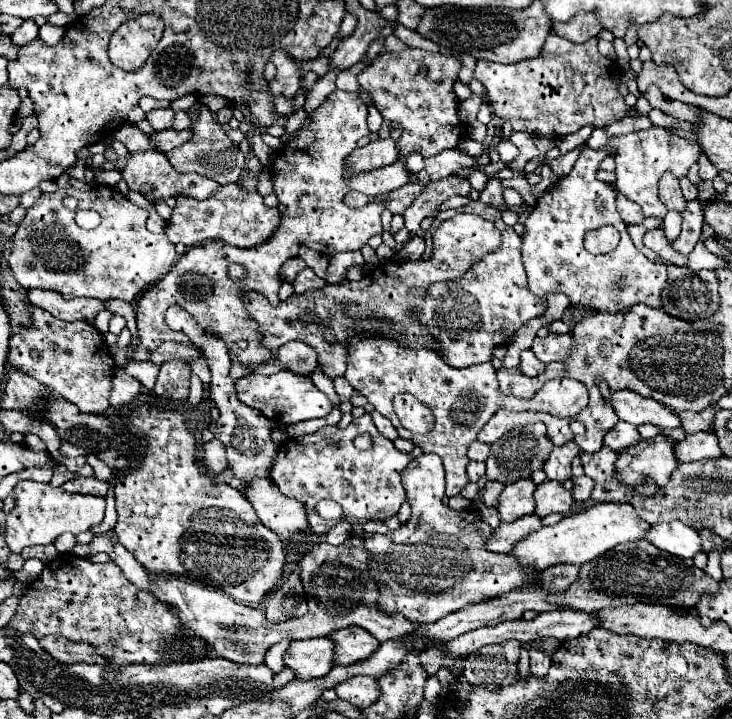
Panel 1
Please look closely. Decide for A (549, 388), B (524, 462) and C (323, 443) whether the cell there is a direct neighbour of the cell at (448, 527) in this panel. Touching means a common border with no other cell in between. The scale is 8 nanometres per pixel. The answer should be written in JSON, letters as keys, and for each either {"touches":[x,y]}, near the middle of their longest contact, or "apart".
{"A":{"touches":[442,466]},"B":"apart","C":{"touches":[401,480]}}

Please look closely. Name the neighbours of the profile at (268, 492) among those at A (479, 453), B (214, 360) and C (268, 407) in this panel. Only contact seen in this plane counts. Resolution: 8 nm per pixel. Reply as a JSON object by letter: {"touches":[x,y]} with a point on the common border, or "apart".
{"A":"apart","B":{"touches":[257,477]},"C":"apart"}

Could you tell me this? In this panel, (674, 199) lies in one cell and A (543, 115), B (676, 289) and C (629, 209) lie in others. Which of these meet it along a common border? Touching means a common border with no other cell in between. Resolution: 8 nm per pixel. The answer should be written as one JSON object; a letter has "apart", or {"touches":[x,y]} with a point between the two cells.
{"A":"apart","B":"apart","C":"apart"}

